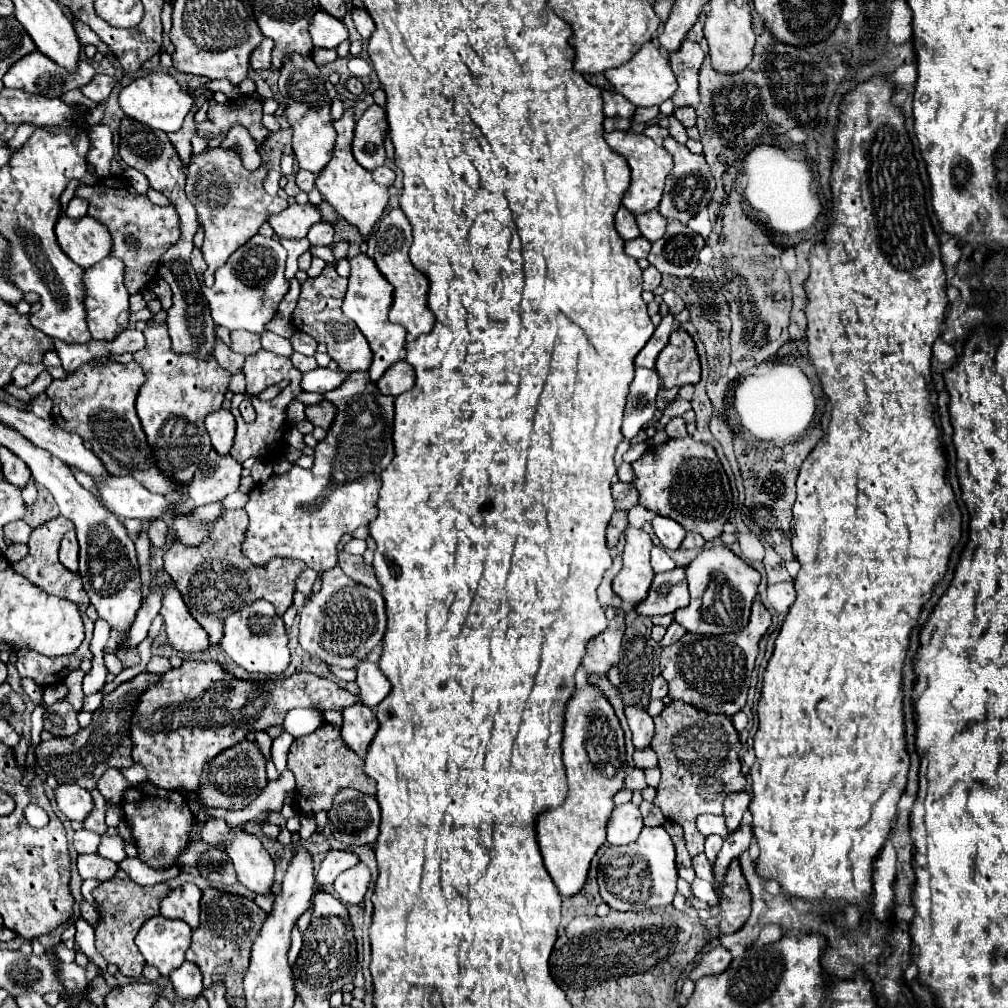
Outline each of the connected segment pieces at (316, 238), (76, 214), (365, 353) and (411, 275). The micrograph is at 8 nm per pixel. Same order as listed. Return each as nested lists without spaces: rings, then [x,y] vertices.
[[[319,221],[317,225],[313,225],[307,233],[307,239],[311,245],[331,245],[333,243],[333,235],[335,235],[335,229],[329,221]]]
[[[73,197],[71,203],[69,203],[67,209],[65,209],[65,215],[71,217],[71,219],[79,219],[79,217],[85,217],[85,215],[87,215],[87,209],[89,209],[89,203],[87,203],[85,199]]]
[[[333,263],[327,265],[319,277],[307,279],[305,283],[301,283],[301,295],[299,295],[299,301],[297,301],[297,307],[295,307],[291,319],[299,331],[315,337],[317,343],[327,345],[327,353],[333,361],[337,361],[339,369],[343,369],[347,373],[367,371],[371,367],[373,353],[371,353],[367,339],[359,331],[359,327],[355,327],[355,323],[351,319],[347,319],[341,311],[345,291],[347,291],[347,279],[337,275]]]
[[[401,209],[389,211],[375,231],[377,237],[377,249],[375,249],[375,263],[379,271],[385,275],[385,279],[395,287],[393,293],[393,307],[389,311],[389,321],[403,325],[407,329],[407,335],[411,339],[417,339],[419,335],[425,335],[433,329],[433,313],[427,307],[427,291],[429,291],[429,279],[427,275],[419,273],[419,269],[413,267],[409,261],[409,247],[413,243],[411,237],[411,225]]]

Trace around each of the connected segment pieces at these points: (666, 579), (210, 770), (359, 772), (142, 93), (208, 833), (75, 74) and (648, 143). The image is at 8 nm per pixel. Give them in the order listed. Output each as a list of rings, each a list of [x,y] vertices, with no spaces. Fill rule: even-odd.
[[[675,567],[673,571],[655,575],[649,597],[639,607],[635,607],[635,611],[645,617],[655,617],[675,613],[677,609],[687,607],[687,603],[689,591],[685,581],[685,569]]]
[[[243,739],[241,743],[221,751],[215,755],[201,773],[201,781],[197,787],[197,797],[207,807],[221,807],[229,811],[245,809],[253,799],[259,797],[263,787],[267,785],[267,773],[265,773],[265,759],[259,753],[257,745],[253,741]]]
[[[329,723],[319,727],[315,733],[293,741],[287,767],[295,773],[295,779],[297,779],[295,805],[301,809],[299,813],[305,813],[305,815],[311,815],[321,809],[329,811],[335,793],[343,787],[353,787],[367,795],[375,795],[375,783],[371,777],[365,775],[363,761],[355,751],[347,747],[347,743],[343,743],[339,727],[333,727]]]
[[[159,71],[159,73],[143,75],[131,81],[127,87],[123,87],[119,93],[119,105],[127,117],[139,123],[145,123],[153,129],[161,129],[165,133],[175,133],[181,129],[183,119],[191,111],[193,97],[177,83],[173,75],[169,75],[167,71]]]
[[[211,819],[211,821],[205,823],[205,827],[201,831],[201,839],[211,843],[211,845],[223,845],[223,853],[231,859],[231,863],[235,867],[235,873],[237,873],[237,879],[247,889],[251,889],[255,893],[269,893],[271,891],[271,885],[273,885],[273,859],[255,835],[245,833],[241,827],[229,827],[225,819]]]
[[[41,51],[25,55],[9,67],[9,73],[3,77],[5,87],[23,89],[29,93],[39,93],[47,97],[61,97],[81,85],[89,83],[95,75],[95,69],[87,61],[79,61],[75,71],[59,67],[55,61],[47,59]]]
[[[613,131],[613,133],[605,133],[605,141],[607,145],[619,153],[621,157],[625,157],[625,161],[631,167],[631,187],[627,189],[627,193],[623,195],[623,207],[629,209],[629,213],[633,215],[641,215],[641,213],[649,213],[653,209],[657,209],[661,195],[663,195],[663,185],[665,185],[665,177],[669,175],[669,171],[673,169],[673,159],[671,155],[655,145],[647,135],[643,133],[631,133],[631,131]]]

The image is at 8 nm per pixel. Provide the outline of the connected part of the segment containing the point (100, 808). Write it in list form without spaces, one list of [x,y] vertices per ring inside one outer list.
[[[93,789],[91,791],[91,797],[93,797],[93,801],[95,801],[95,811],[87,817],[87,821],[83,823],[85,825],[85,829],[87,831],[93,831],[93,833],[97,833],[97,835],[103,835],[109,827],[105,825],[105,805],[107,805],[107,801],[105,801],[105,797],[99,793],[99,789]]]

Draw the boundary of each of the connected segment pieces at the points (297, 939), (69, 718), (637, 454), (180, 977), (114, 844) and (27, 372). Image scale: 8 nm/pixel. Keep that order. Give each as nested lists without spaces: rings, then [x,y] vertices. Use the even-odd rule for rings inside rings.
[[[293,925],[293,931],[291,931],[291,949],[289,949],[289,959],[291,959],[291,963],[295,963],[299,951],[301,951],[301,945],[303,945],[303,935],[301,935],[299,927]]]
[[[55,701],[53,705],[49,705],[43,713],[43,719],[45,719],[45,729],[57,737],[69,737],[79,731],[77,713],[67,701]]]
[[[637,443],[637,445],[633,445],[633,447],[623,455],[623,461],[625,461],[625,463],[635,463],[637,459],[643,457],[645,451],[647,451],[647,445],[645,445],[645,443]]]
[[[185,961],[179,969],[171,971],[169,979],[171,979],[171,983],[175,987],[175,993],[179,997],[197,997],[201,993],[201,989],[203,989],[201,971],[191,961]]]
[[[103,835],[97,853],[99,853],[101,857],[113,859],[115,863],[121,863],[123,859],[127,859],[125,845],[123,845],[123,839],[121,839],[121,837],[105,837],[105,835]]]
[[[19,365],[13,371],[13,385],[17,385],[17,377],[37,377],[43,371],[43,365]]]

